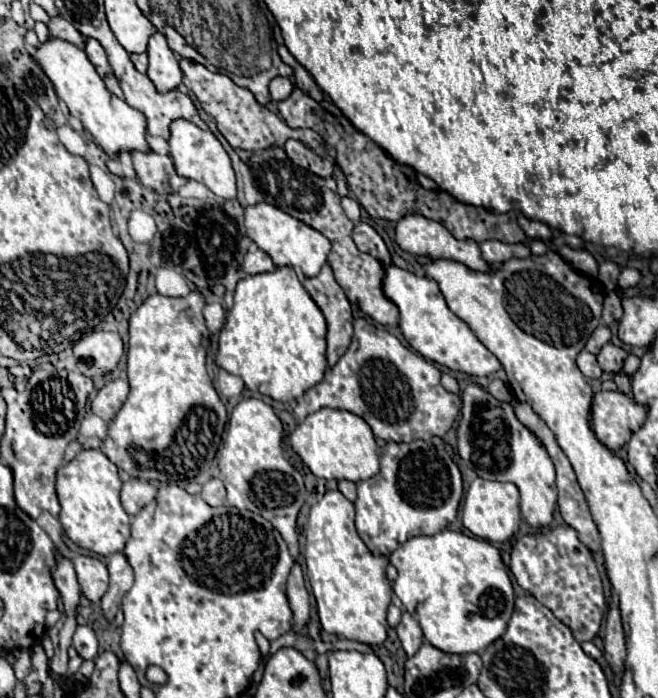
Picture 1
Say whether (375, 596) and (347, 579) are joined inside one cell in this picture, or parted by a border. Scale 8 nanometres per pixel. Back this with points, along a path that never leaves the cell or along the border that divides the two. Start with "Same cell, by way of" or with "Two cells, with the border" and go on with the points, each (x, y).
Same cell, by way of (358, 593)

